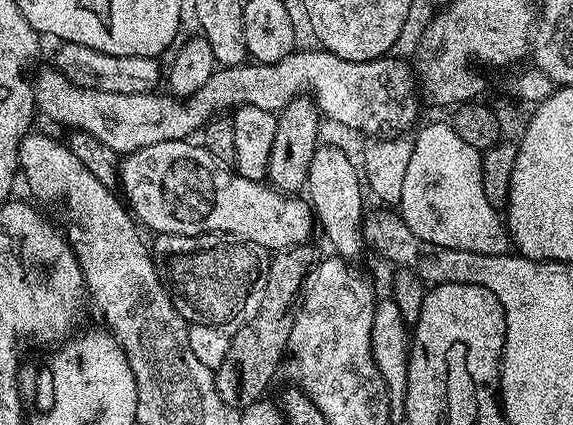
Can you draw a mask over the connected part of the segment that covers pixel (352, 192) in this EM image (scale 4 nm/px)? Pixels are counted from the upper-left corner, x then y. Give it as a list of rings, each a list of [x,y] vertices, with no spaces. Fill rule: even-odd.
[[[325,142],[316,147],[313,162],[309,162],[305,192],[308,192],[306,195],[317,217],[318,227],[321,232],[323,228],[324,234],[336,248],[332,249],[343,258],[352,258],[351,256],[357,255],[359,251],[364,251],[361,225],[365,215],[365,207],[363,208],[365,188],[361,183],[361,172],[356,161],[355,164],[351,161],[351,156],[345,149]]]

